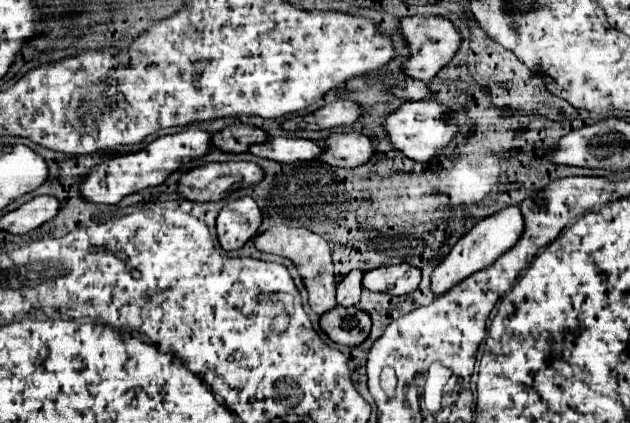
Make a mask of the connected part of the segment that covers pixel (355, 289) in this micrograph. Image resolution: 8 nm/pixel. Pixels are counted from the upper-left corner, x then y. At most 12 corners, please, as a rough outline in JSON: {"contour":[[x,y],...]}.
{"contour":[[361,271],[337,285],[337,303],[353,307],[361,297]]}

